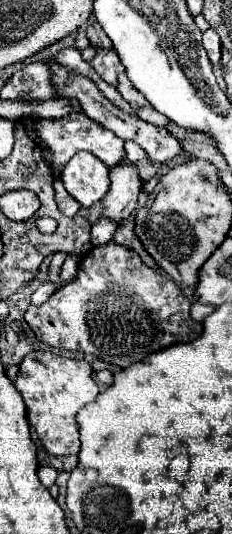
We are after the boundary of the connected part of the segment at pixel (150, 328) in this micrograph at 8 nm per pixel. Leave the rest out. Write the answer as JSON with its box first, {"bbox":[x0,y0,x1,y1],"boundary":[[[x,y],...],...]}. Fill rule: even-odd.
{"bbox":[24,244,202,368],"boundary":[[[102,244],[92,248],[80,262],[76,278],[64,288],[56,290],[42,306],[26,310],[24,320],[32,328],[38,340],[72,352],[84,352],[108,364],[126,368],[140,362],[152,352],[168,348],[178,342],[196,340],[202,332],[202,324],[190,318],[190,298],[186,298],[178,284],[166,280],[156,270],[142,264],[140,256],[120,244]]]}

